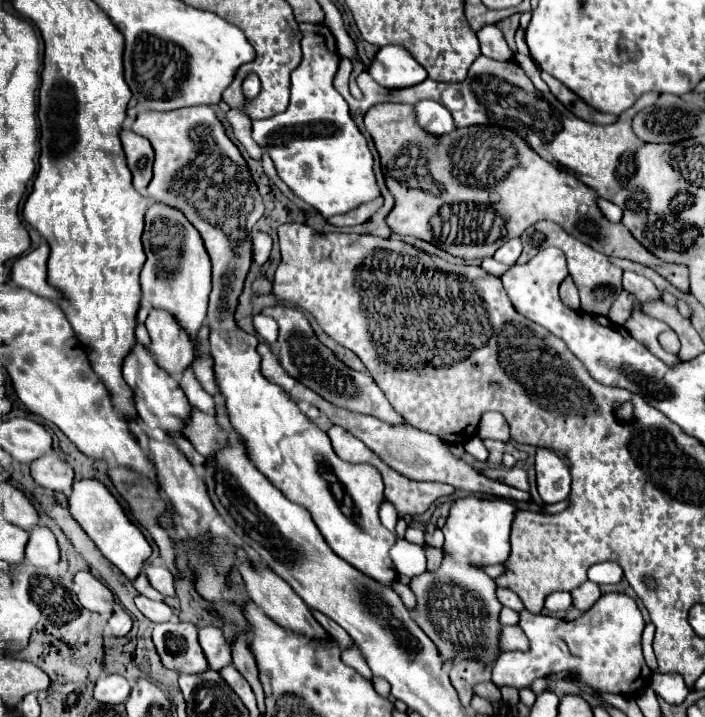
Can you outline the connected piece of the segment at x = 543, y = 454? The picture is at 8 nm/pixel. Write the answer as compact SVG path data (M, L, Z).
M538 449L536 453L538 493L544 503L566 501L570 493L570 471L566 461L552 449Z

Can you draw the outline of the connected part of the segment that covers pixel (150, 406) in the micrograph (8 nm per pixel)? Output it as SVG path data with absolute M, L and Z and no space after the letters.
M134 343L134 349L124 359L122 375L124 375L126 385L134 393L134 407L136 407L138 415L150 429L154 429L154 427L164 429L164 431L180 431L182 429L182 423L190 413L190 403L188 403L182 387L178 385L178 381L174 377L170 377L168 373L164 373L154 363L152 353L142 343Z

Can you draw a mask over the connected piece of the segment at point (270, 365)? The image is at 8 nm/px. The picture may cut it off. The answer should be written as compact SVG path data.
M264 343L258 347L258 353L262 357L262 365L260 365L260 373L272 381L274 385L280 385L284 387L284 391L294 399L294 401L308 401L310 405L318 407L320 413L324 413L334 425L350 431L354 437L358 437L360 441L364 441L386 465L390 465L392 469L396 469L398 473L410 477L410 479L424 479L424 481L442 481L442 483L450 483L454 485L456 489L464 489L464 491L470 491L470 493L486 493L486 495L496 495L496 497L504 497L504 499L514 499L514 501L528 501L530 495L526 491L520 491L516 487L510 487L510 485L504 485L500 481L492 481L488 477L484 477L482 473L478 473L476 469L472 469L468 463L464 463L462 459L456 459L442 443L440 437L436 435L430 435L430 433L424 433L424 431L418 431L410 425L388 425L376 417L370 417L370 415L360 415L360 413L354 413L354 411L348 411L348 409L342 409L342 407L336 407L328 401L324 401L320 395L312 393L308 387L304 387L302 383L298 383L296 379L292 379L284 369L282 365L278 363L276 355L270 351L270 347Z

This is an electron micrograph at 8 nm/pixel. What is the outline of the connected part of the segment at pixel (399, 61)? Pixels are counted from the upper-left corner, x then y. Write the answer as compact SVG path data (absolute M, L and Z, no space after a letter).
M398 45L382 47L374 57L368 73L386 89L404 89L418 85L428 77L424 67Z

